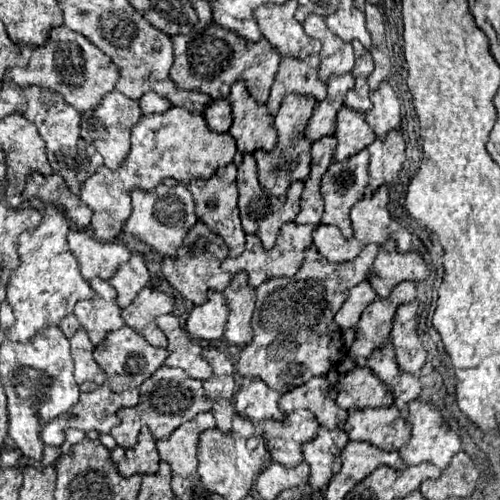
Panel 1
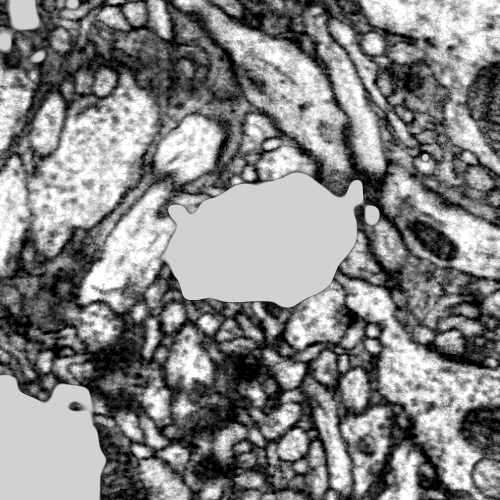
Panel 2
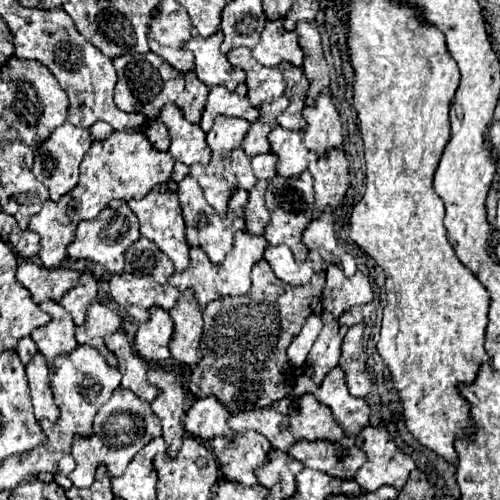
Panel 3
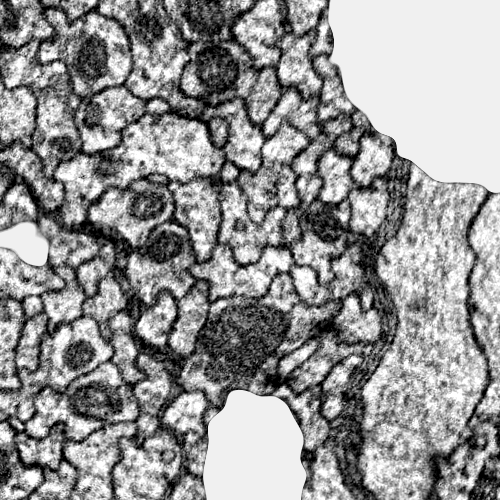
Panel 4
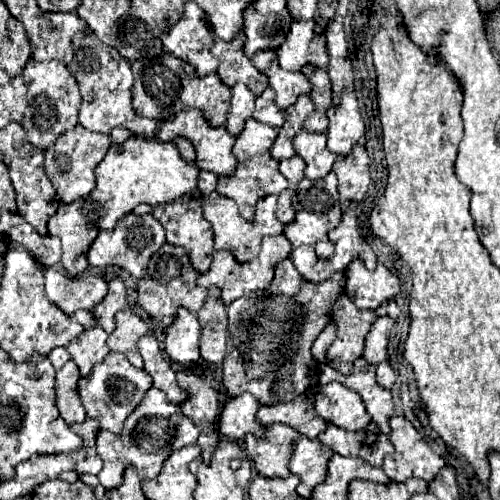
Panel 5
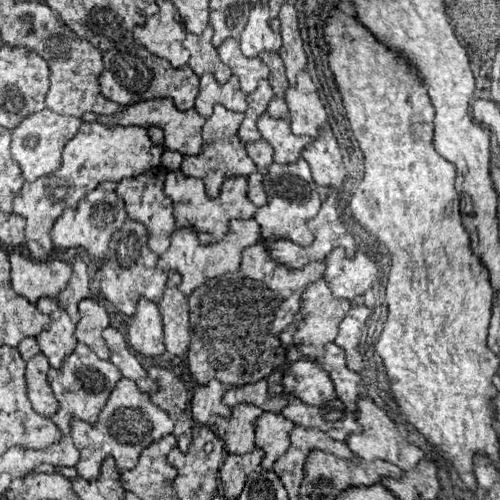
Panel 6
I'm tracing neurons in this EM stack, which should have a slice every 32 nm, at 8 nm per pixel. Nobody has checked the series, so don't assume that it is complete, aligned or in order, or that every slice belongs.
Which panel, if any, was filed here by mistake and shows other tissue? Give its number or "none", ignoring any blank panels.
2

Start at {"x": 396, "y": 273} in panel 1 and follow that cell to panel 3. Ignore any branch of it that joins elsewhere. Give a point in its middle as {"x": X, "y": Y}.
{"x": 340, "y": 295}

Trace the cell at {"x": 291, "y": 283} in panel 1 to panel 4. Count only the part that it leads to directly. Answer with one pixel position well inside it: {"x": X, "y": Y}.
{"x": 237, "y": 359}

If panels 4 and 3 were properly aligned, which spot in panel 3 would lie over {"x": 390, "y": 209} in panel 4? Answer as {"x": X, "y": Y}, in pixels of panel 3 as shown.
{"x": 351, "y": 175}

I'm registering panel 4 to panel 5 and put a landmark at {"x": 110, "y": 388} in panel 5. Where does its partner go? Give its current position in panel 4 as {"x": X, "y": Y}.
{"x": 70, "y": 348}

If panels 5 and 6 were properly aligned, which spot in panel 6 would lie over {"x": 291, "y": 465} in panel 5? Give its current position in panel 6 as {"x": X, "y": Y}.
{"x": 256, "y": 441}

